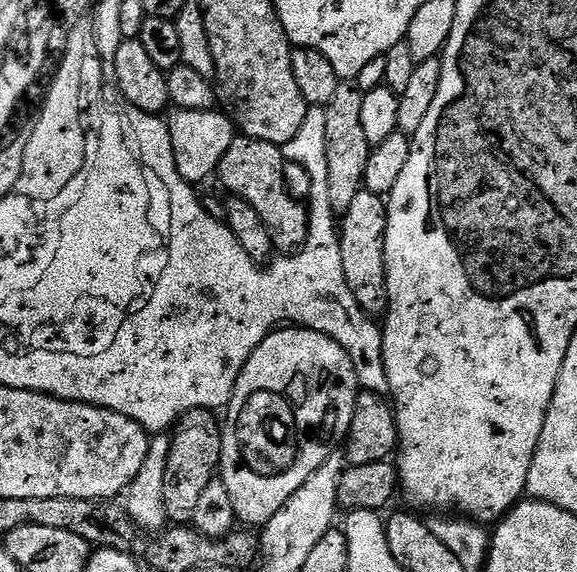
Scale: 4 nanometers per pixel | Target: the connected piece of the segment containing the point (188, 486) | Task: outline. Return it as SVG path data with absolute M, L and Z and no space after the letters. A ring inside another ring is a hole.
M195 409L180 418L171 434L170 459L166 463L166 515L173 526L184 527L192 522L206 487L217 480L224 435L216 417L211 409Z

